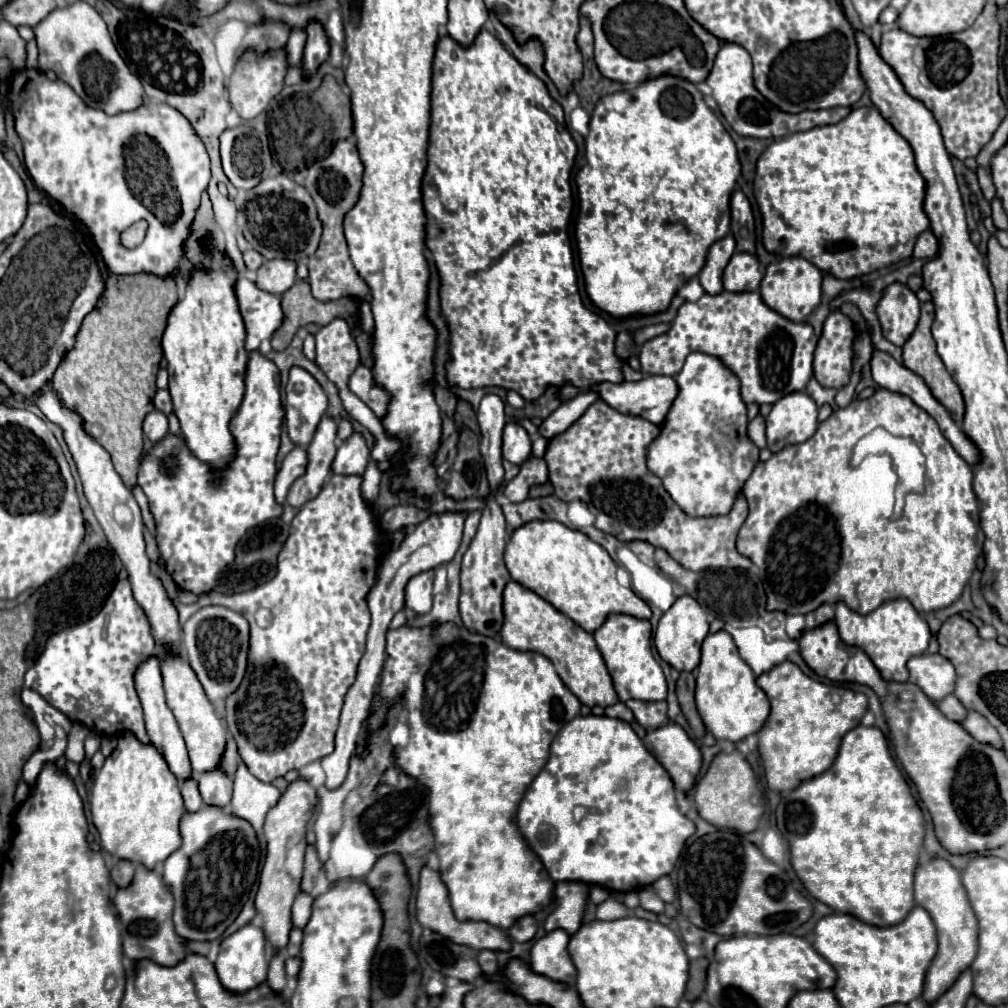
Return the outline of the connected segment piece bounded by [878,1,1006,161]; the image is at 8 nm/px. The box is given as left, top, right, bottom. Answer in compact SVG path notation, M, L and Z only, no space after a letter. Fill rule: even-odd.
M990 1L980 13L978 21L960 33L946 37L914 37L900 29L882 35L880 57L894 69L908 95L922 101L942 127L944 143L950 155L964 161L976 157L980 149L992 139L998 125L1006 117L1006 107L998 95L998 7ZM924 49L924 69L918 63L916 51Z

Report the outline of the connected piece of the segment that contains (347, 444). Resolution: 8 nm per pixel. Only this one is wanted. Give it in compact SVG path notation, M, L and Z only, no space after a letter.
M354 433L338 447L332 461L332 473L336 475L362 475L370 459L370 449L362 435Z

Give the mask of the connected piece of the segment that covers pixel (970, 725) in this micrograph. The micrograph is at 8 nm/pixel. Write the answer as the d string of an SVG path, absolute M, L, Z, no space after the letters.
M970 711L968 717L962 721L962 727L980 743L988 743L990 747L996 747L996 749L1002 749L1002 743L1000 743L1000 735L998 731L980 715L980 713L974 713Z

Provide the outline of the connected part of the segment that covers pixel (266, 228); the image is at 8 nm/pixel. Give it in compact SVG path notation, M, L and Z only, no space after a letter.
M286 175L268 177L248 191L244 237L250 247L256 249L264 259L300 261L304 257L310 257L318 249L320 233L322 223L318 219L312 195Z

